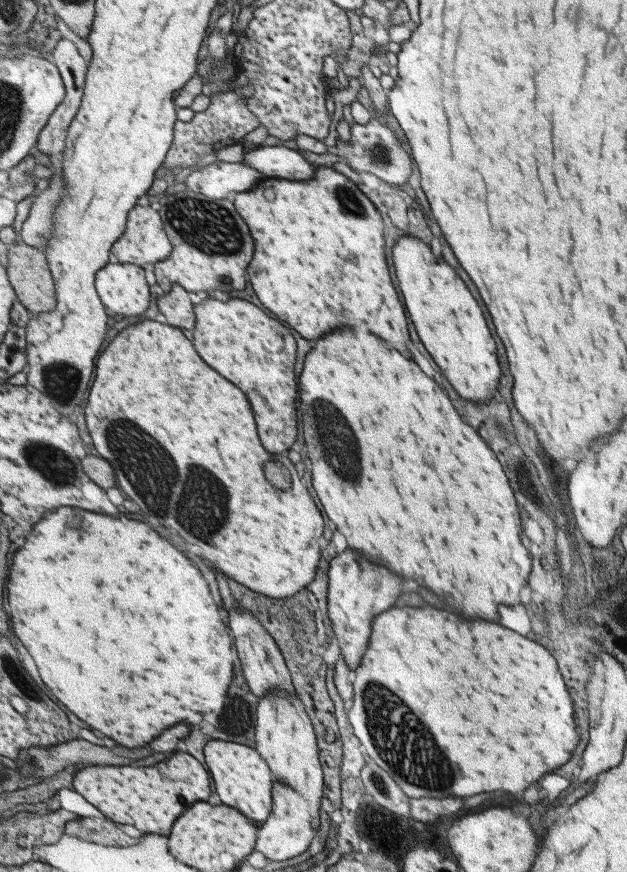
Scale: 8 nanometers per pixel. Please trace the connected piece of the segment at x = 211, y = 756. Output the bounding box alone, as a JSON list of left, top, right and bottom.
[205,739,276,823]

